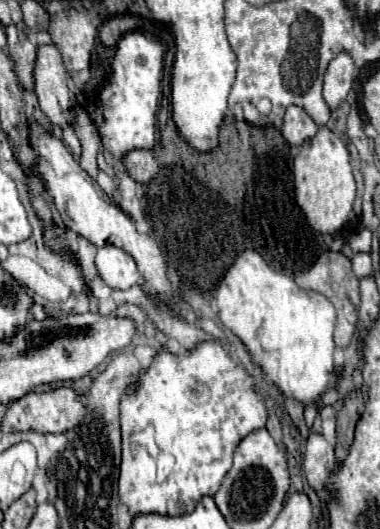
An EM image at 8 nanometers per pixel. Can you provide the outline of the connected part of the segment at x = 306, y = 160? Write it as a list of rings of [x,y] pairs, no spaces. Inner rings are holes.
[[[319,128],[315,136],[309,136],[297,156],[293,166],[295,176],[295,196],[297,204],[307,216],[307,222],[317,232],[337,232],[347,222],[355,196],[357,196],[357,184],[349,162],[349,152],[343,144],[343,140],[329,128]]]

